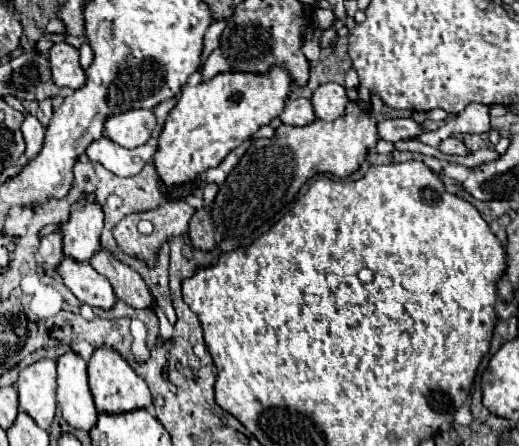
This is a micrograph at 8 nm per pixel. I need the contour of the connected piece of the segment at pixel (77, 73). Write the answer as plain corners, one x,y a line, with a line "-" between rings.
55,43
49,51
53,81
57,87
79,89
85,85
85,71
79,65
79,49
69,43

